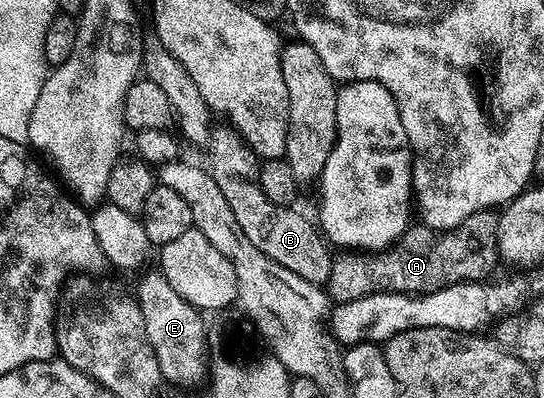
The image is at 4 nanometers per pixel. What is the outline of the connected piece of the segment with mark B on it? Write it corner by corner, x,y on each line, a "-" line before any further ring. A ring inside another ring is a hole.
230,125
216,126
211,133
209,150
209,170
213,181
217,181
225,201
229,201
229,209
233,209
233,217
237,217
237,225
241,225
245,237
249,237
249,241
253,241
253,245
257,245
265,257
273,257
277,265
285,265
285,269
297,273
297,277
305,277
305,281
310,283
326,284
333,258
328,240
312,220
311,224
305,216
298,215
295,209
278,207
269,201
269,197
265,197
255,180
261,160
243,140
243,136

